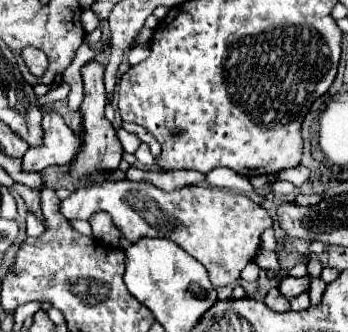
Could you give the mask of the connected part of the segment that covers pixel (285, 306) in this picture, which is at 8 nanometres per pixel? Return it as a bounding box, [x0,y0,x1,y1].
[265,288,289,312]

